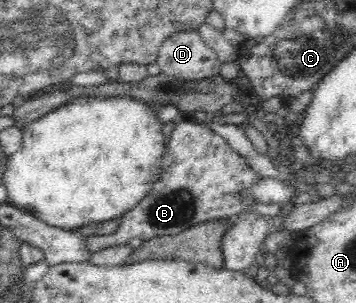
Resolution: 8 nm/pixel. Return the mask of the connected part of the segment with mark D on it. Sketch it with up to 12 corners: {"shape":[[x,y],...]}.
{"shape":[[198,30],[165,38],[155,60],[163,74],[201,80],[222,61]]}

